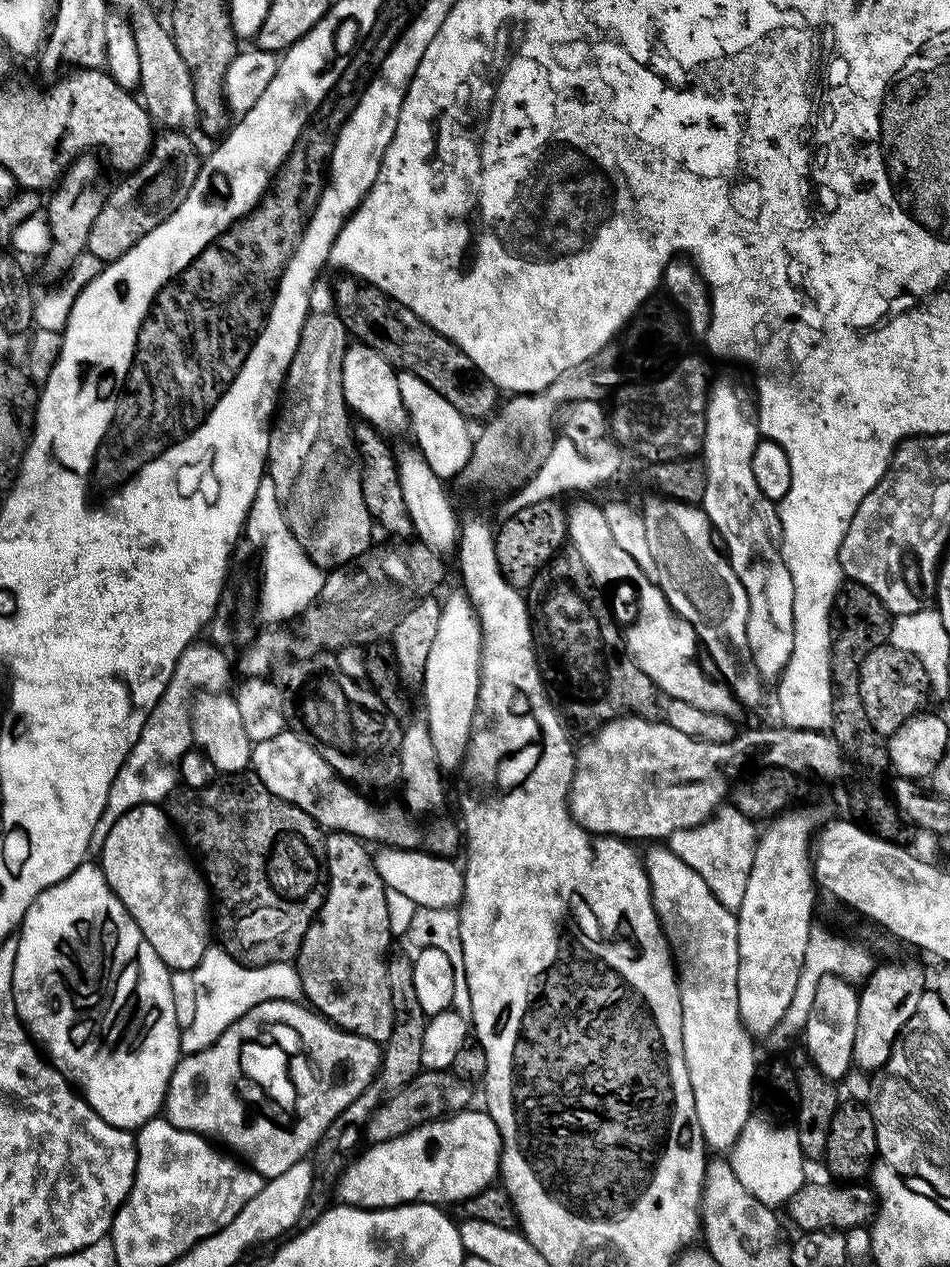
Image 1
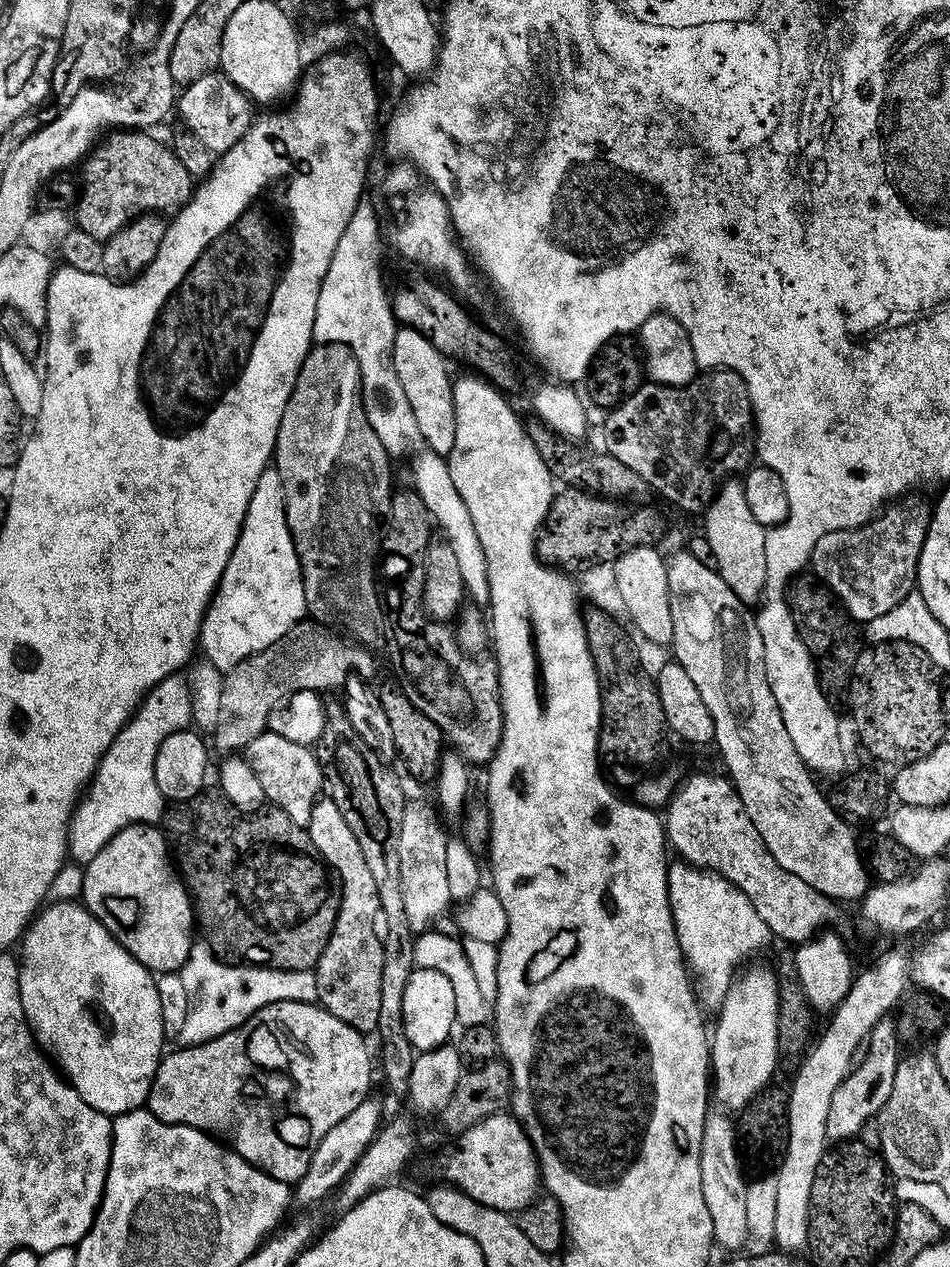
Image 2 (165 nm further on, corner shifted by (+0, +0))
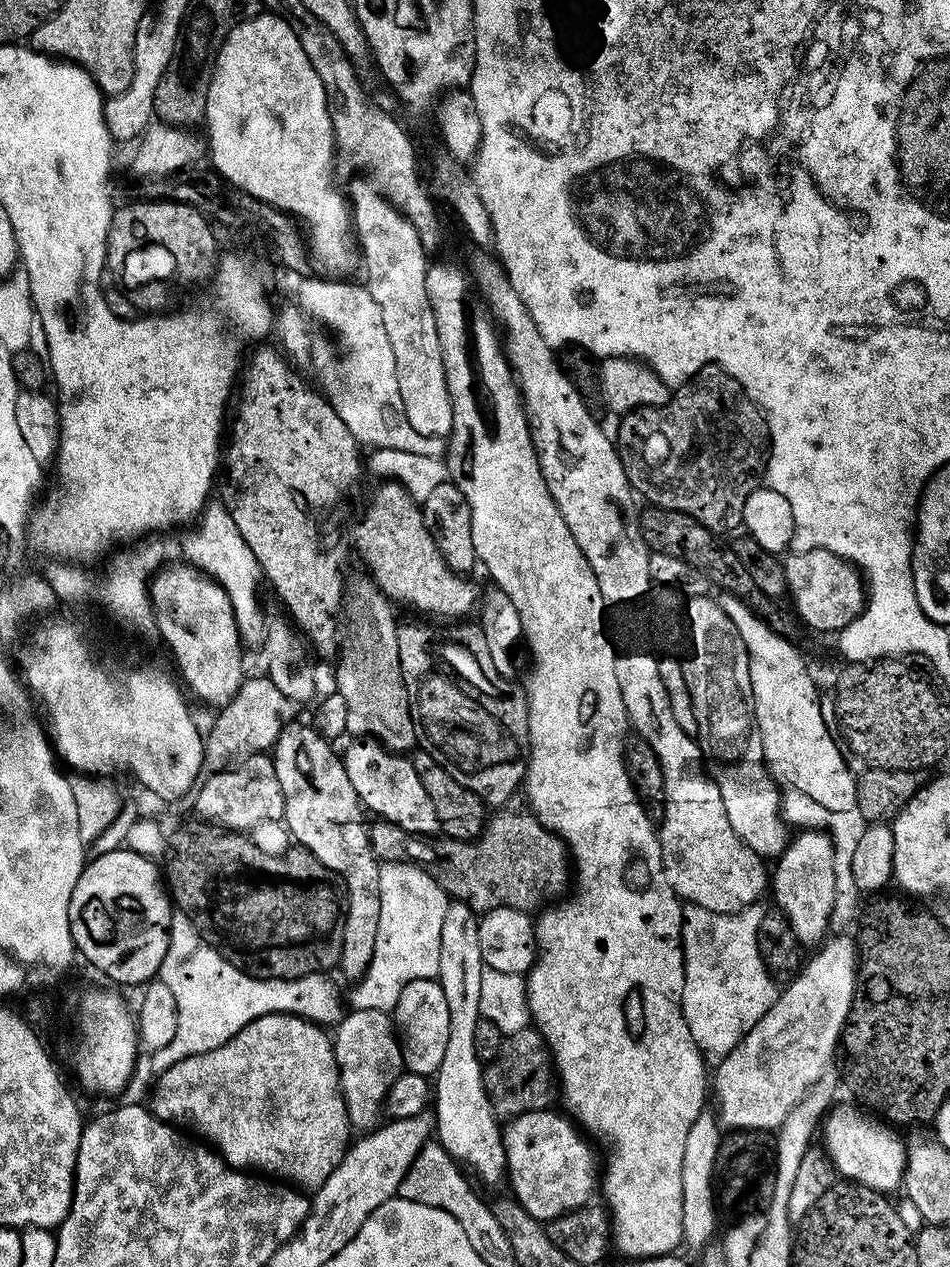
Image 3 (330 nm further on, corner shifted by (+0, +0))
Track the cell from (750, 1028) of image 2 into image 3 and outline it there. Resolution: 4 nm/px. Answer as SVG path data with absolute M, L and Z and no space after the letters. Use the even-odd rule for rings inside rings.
M705 1110L690 1126L690 1134L686 1134L686 1151L682 1153L682 1234L683 1243L692 1248L704 1250L709 1247L708 1239L716 1230L716 1212L718 1200L714 1195L714 1173L716 1171L716 1155L722 1139L721 1125L717 1117Z

